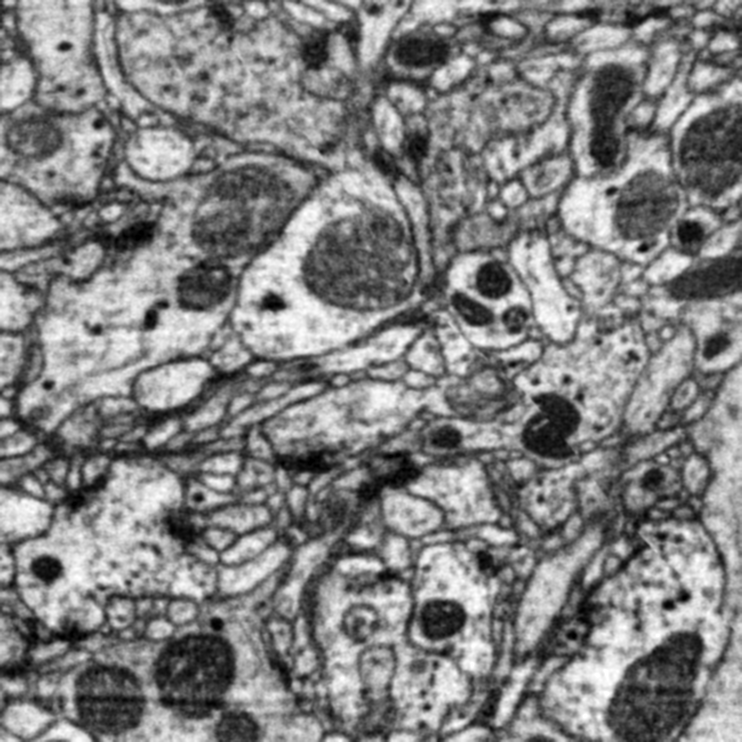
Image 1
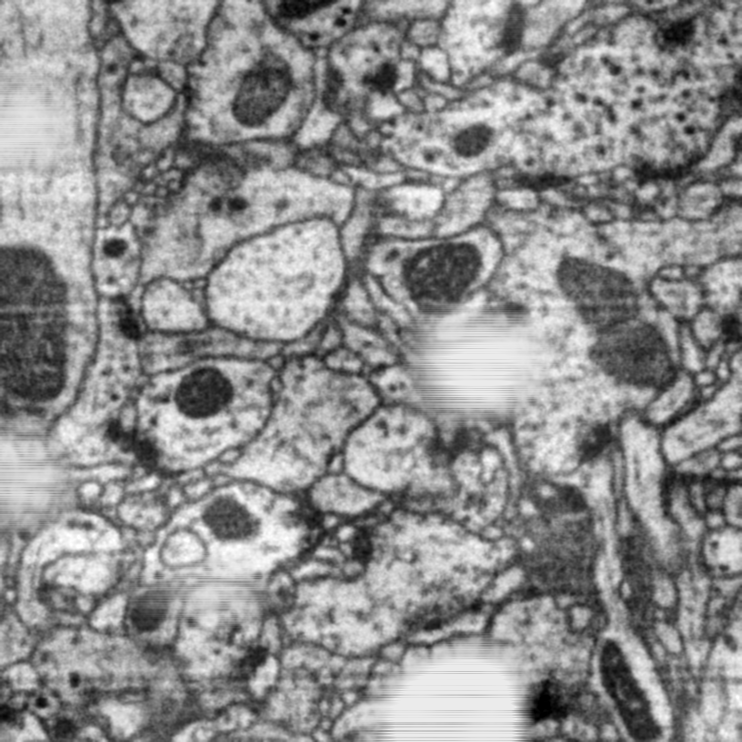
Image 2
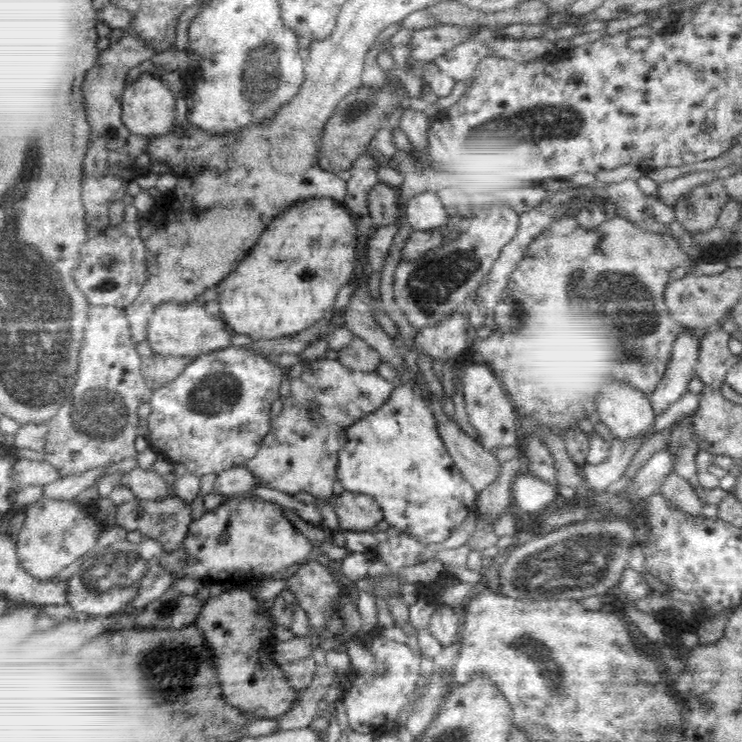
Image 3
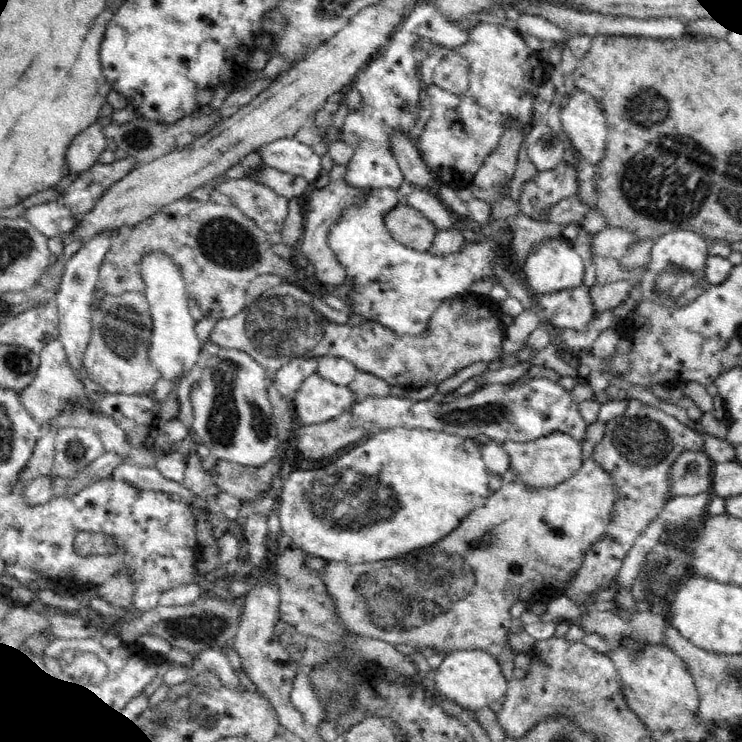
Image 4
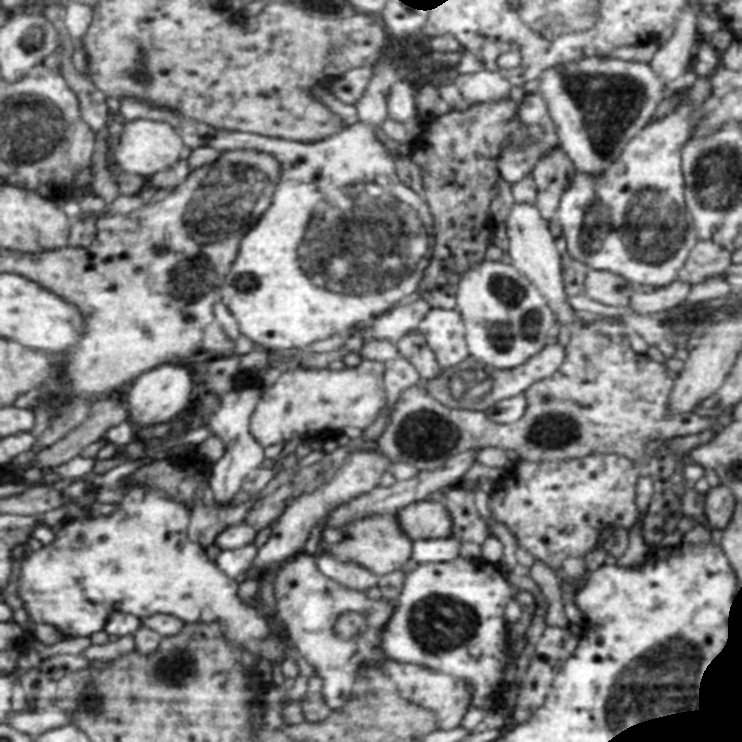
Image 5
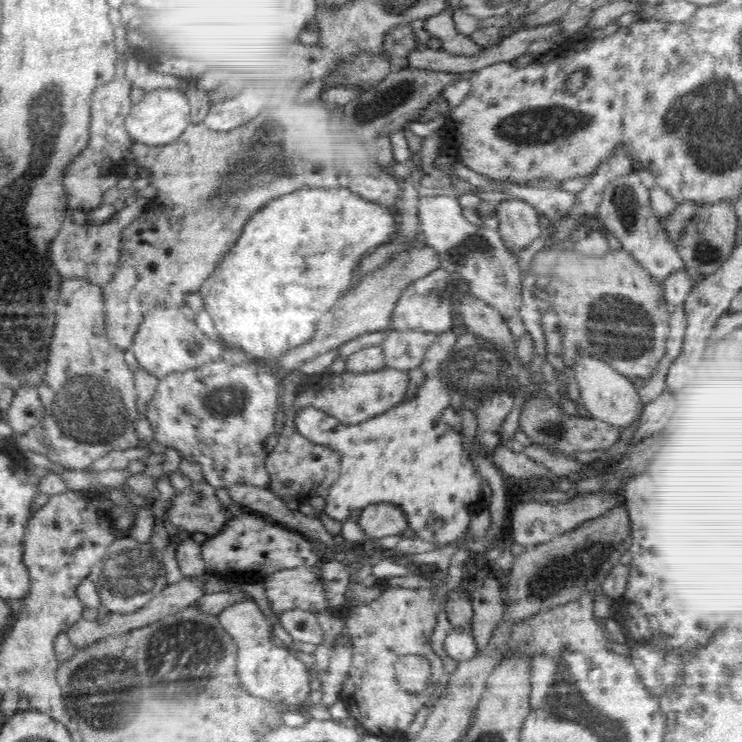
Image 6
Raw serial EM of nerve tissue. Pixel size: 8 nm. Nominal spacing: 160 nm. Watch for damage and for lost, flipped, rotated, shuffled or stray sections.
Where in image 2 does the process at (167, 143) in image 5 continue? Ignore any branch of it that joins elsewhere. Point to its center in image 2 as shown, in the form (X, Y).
(148, 99)

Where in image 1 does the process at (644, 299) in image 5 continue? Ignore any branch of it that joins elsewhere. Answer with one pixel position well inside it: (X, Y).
(670, 265)

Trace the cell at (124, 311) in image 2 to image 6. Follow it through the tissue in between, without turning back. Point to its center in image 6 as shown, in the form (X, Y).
(89, 398)

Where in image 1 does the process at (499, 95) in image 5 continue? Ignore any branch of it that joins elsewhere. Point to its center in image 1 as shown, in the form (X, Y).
(461, 67)

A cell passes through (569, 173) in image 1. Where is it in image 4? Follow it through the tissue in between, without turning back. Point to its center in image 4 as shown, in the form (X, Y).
(141, 476)

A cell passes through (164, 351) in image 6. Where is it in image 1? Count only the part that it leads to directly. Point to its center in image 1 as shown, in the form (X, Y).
(171, 388)

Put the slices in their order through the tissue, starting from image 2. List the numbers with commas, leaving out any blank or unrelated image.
2, 3, 6, 4, 1, 5

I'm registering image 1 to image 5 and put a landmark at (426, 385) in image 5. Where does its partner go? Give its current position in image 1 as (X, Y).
(441, 396)

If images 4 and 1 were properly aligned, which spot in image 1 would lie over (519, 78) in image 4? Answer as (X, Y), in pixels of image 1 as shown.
(355, 700)

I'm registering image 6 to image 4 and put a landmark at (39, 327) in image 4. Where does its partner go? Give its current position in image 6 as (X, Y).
(698, 306)

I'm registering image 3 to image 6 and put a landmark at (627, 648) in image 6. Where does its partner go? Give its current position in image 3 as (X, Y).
(640, 646)

